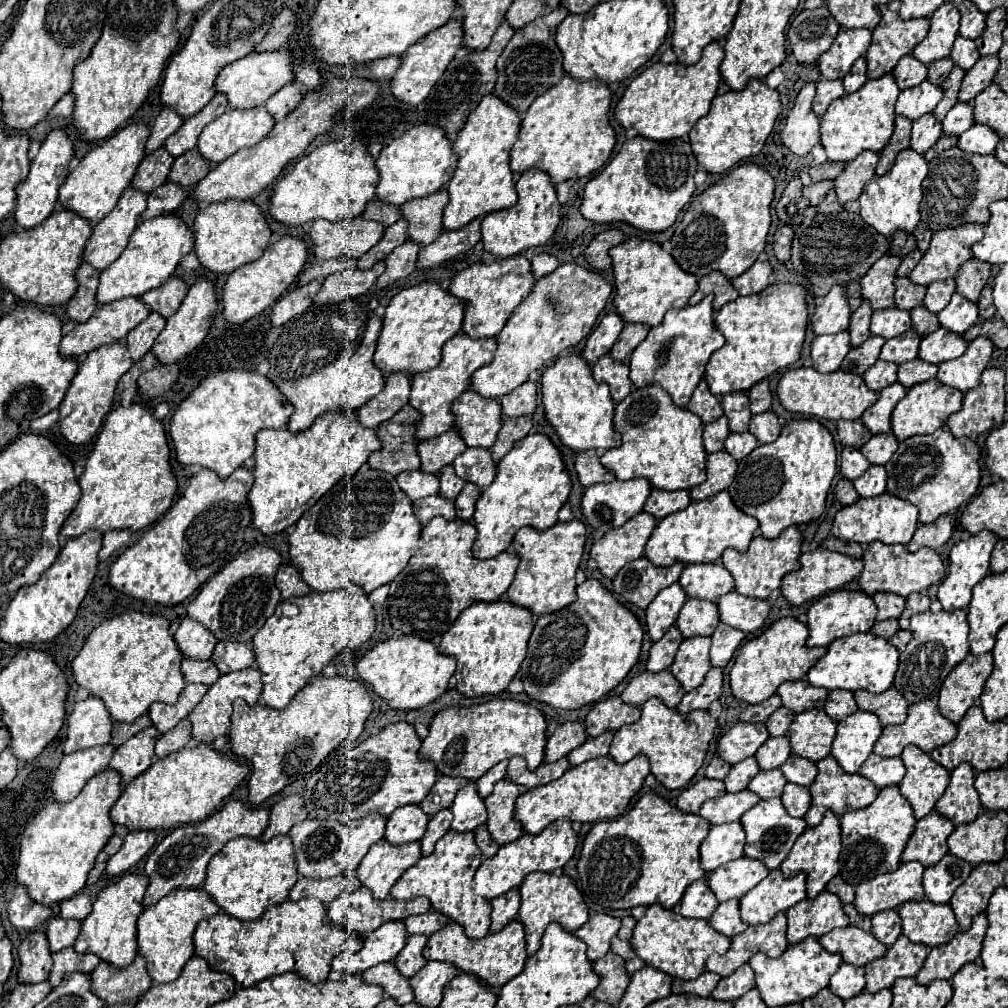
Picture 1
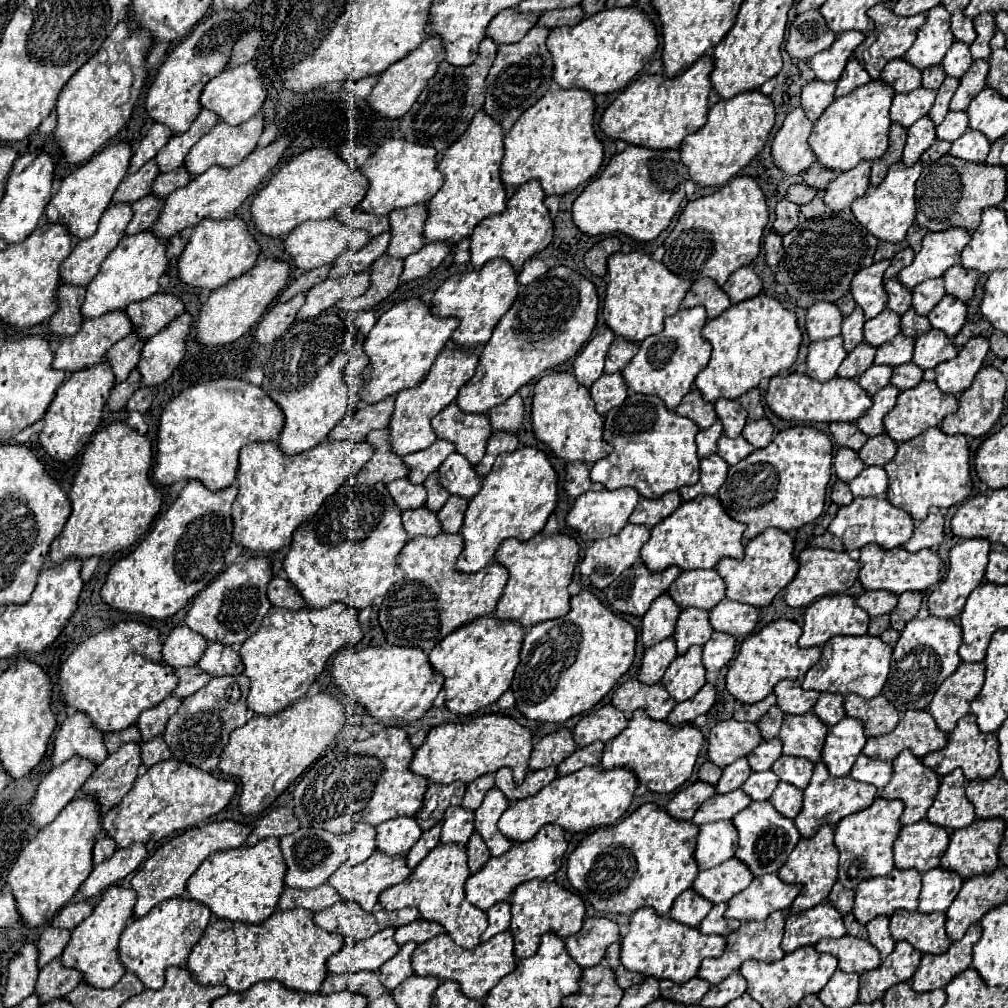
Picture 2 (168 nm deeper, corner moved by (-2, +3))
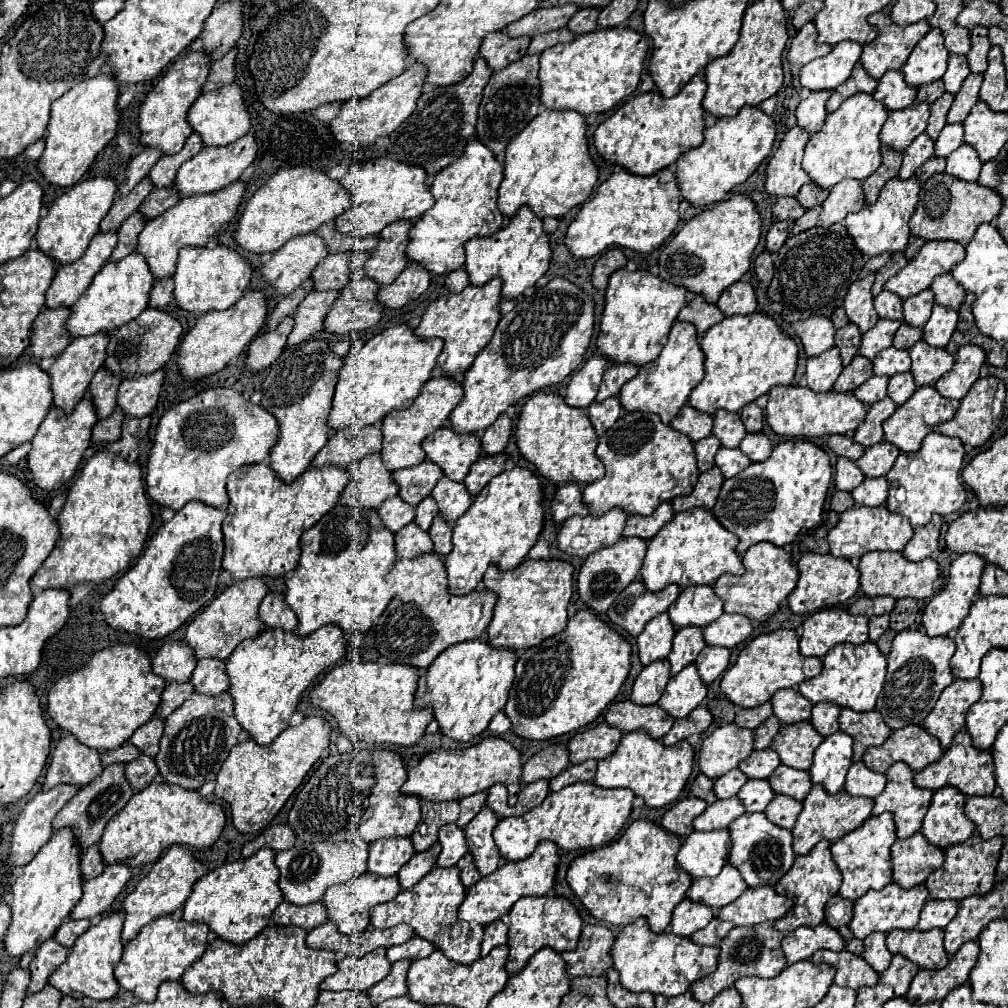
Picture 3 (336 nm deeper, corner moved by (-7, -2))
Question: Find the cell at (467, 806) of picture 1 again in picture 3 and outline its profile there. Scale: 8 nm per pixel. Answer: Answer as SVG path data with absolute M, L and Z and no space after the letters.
M445 824L439 830L439 844L441 844L441 854L437 858L437 866L455 866L457 860L467 854L467 840L465 840L465 832L461 826L453 824Z

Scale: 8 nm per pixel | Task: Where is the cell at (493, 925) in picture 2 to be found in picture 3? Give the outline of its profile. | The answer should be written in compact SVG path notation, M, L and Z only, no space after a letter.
M495 920L493 924L487 924L481 944L481 956L487 956L499 944L507 944L507 930L509 926L503 920Z

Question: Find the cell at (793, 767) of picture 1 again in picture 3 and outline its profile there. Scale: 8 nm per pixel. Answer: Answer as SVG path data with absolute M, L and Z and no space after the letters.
M785 764L777 766L777 770L769 776L769 782L777 794L787 794L795 800L805 800L813 786L813 782L809 780L809 772L789 768Z

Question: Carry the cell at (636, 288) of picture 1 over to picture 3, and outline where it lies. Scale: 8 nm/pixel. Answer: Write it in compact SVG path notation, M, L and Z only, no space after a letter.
M619 268L611 274L605 294L605 310L597 336L599 352L613 362L631 362L637 366L655 360L665 346L671 324L677 320L677 312L687 304L687 294L685 288L665 282L647 270L629 272L627 268Z

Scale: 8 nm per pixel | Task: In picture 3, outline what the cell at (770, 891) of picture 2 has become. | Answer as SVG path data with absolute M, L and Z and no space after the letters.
M773 886L747 888L735 902L727 904L719 910L719 920L729 920L735 926L753 926L765 920L779 920L793 908L793 900L787 896L779 896Z

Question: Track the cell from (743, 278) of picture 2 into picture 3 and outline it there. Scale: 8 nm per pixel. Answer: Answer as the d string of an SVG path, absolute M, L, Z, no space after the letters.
M735 282L731 284L721 298L717 300L717 306L725 316L735 316L735 314L753 314L757 310L757 294L755 288L749 282Z

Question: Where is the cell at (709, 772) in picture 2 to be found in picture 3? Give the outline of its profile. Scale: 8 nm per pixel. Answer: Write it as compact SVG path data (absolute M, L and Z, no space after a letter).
M699 774L699 776L695 778L695 782L693 782L693 786L691 786L691 792L693 792L693 796L703 798L707 804L713 804L713 802L717 800L717 796L715 796L715 792L713 792L713 780L707 778L705 774Z

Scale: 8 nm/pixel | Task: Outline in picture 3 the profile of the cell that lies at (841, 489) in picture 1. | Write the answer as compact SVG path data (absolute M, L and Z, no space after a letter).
M833 492L833 496L831 496L831 510L835 510L835 512L845 512L845 510L849 510L851 506L853 506L855 502L853 502L853 498L851 498L851 494L849 492Z

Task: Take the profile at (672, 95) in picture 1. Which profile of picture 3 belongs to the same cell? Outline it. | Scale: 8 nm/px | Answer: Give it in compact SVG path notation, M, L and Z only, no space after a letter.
M703 74L693 76L679 94L663 98L657 90L637 94L621 104L605 122L595 130L595 146L599 154L613 162L625 166L633 174L655 174L657 170L673 164L683 152L703 142L705 130L705 110L703 96L707 92L707 82Z

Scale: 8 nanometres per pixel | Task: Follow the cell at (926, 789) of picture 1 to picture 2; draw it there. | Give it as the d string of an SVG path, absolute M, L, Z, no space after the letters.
M902 751L892 761L892 771L892 779L880 791L880 797L898 799L904 803L904 811L900 815L902 825L922 821L940 787L938 775L924 767L922 761L916 759L910 751Z

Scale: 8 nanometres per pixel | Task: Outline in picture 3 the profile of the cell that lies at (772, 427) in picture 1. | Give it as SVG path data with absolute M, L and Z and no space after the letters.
M751 432L751 434L747 434L743 438L743 442L741 442L739 448L751 458L751 462L765 460L771 454L771 450L773 450L771 440L763 432Z

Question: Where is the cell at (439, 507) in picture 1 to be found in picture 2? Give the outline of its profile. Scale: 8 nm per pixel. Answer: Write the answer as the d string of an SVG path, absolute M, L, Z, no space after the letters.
M420 507L416 511L404 511L402 513L402 525L408 533L408 539L414 539L414 537L420 537L420 535L426 535L426 537L434 537L442 531L438 519L436 519L436 513L428 511L426 507Z

